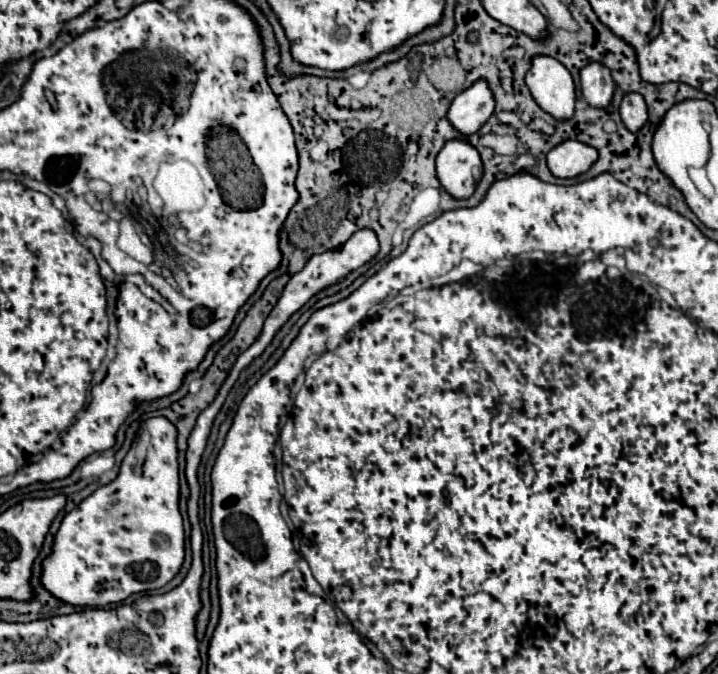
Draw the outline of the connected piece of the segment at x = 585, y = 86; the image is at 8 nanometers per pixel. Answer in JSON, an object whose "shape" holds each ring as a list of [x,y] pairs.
{"shape":[[[590,62],[580,70],[580,86],[586,102],[594,108],[606,108],[614,94],[610,70],[600,62]]]}

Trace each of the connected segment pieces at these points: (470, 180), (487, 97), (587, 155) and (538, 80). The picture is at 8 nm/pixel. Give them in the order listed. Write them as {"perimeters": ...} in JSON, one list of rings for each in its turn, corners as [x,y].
{"perimeters":[[[[450,140],[436,158],[436,174],[454,198],[468,198],[482,178],[478,150],[466,140]]],[[[476,80],[470,88],[460,92],[448,110],[448,120],[462,134],[474,134],[494,112],[494,94],[486,80]]],[[[566,140],[548,152],[548,168],[558,178],[584,174],[598,160],[598,150],[578,140]]],[[[544,54],[534,56],[526,74],[526,84],[542,110],[558,120],[572,118],[576,86],[562,62]]]]}

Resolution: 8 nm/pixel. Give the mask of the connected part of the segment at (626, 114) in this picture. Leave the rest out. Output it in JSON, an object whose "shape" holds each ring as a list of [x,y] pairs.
{"shape":[[[636,92],[624,94],[622,104],[620,104],[620,116],[622,116],[622,122],[626,124],[628,130],[632,130],[632,132],[640,130],[642,124],[646,124],[646,120],[648,120],[644,98]]]}

